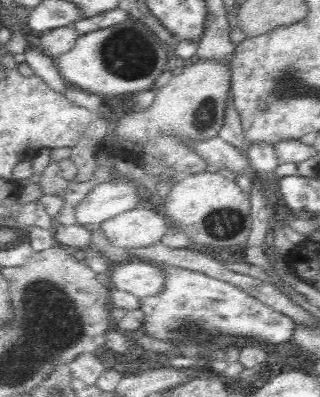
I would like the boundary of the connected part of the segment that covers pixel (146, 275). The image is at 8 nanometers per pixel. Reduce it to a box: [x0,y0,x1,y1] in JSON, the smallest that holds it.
[103,259,167,299]

